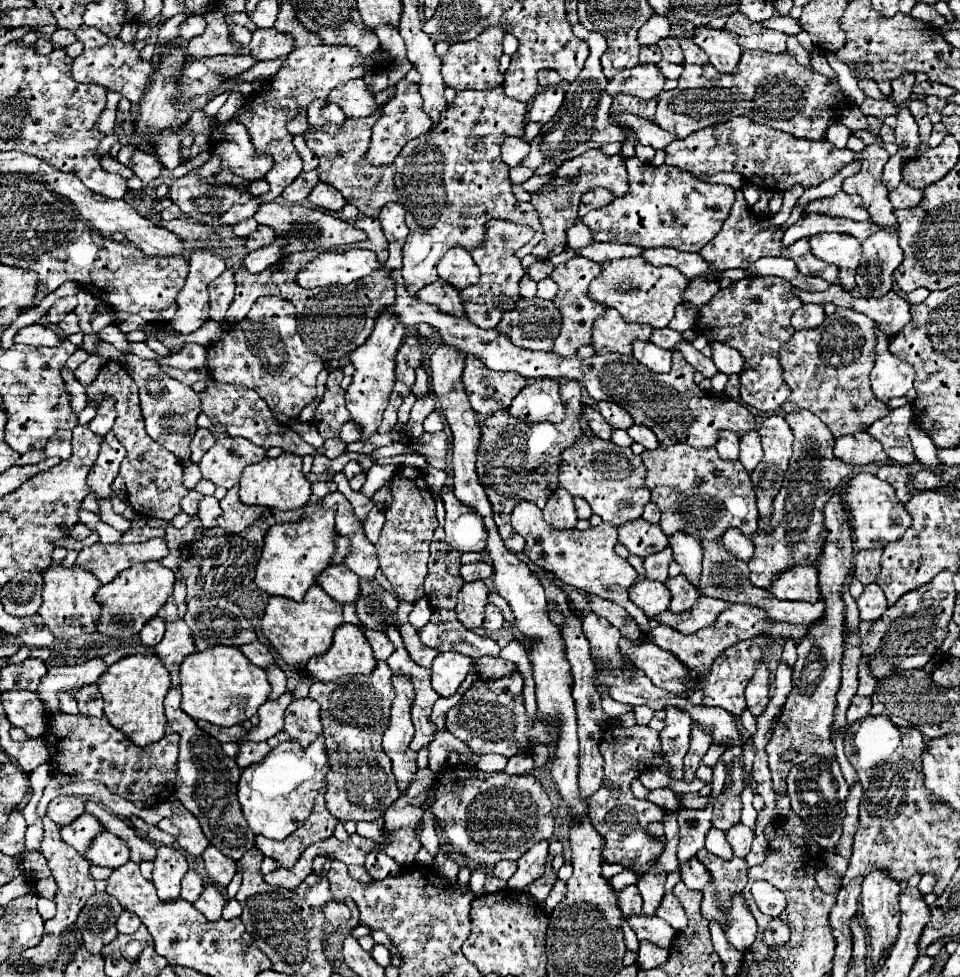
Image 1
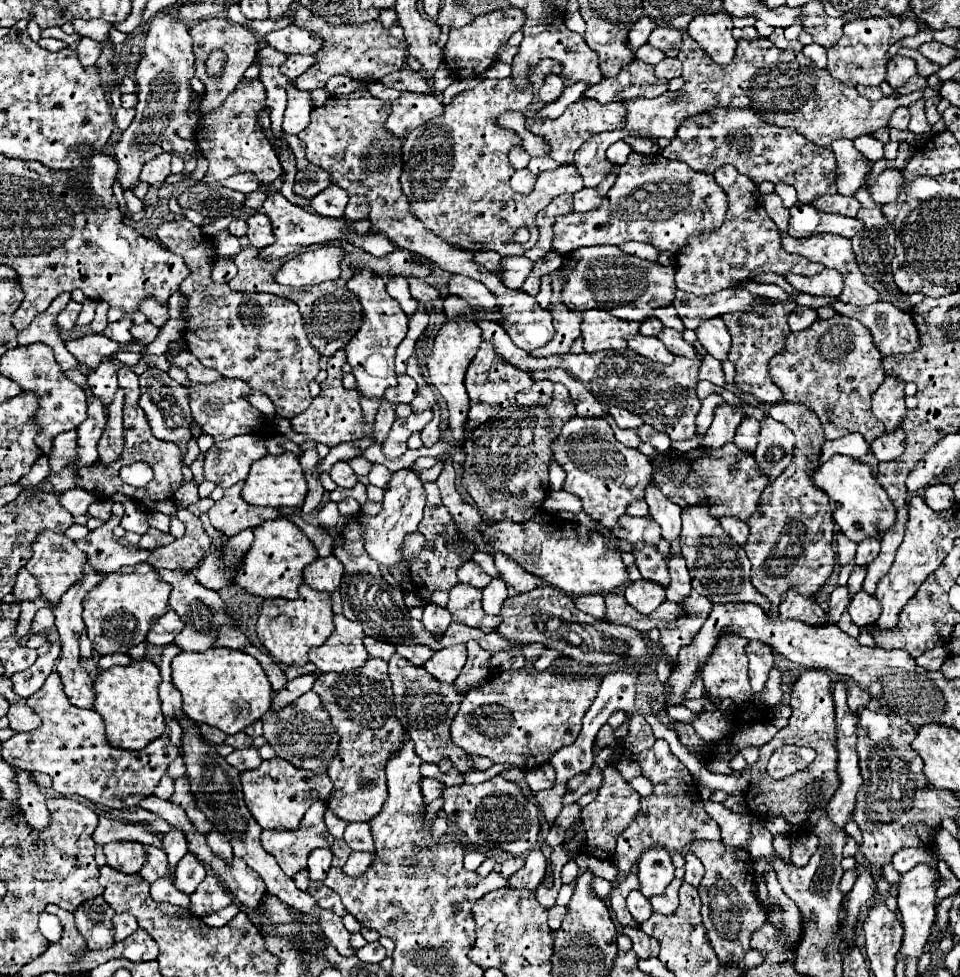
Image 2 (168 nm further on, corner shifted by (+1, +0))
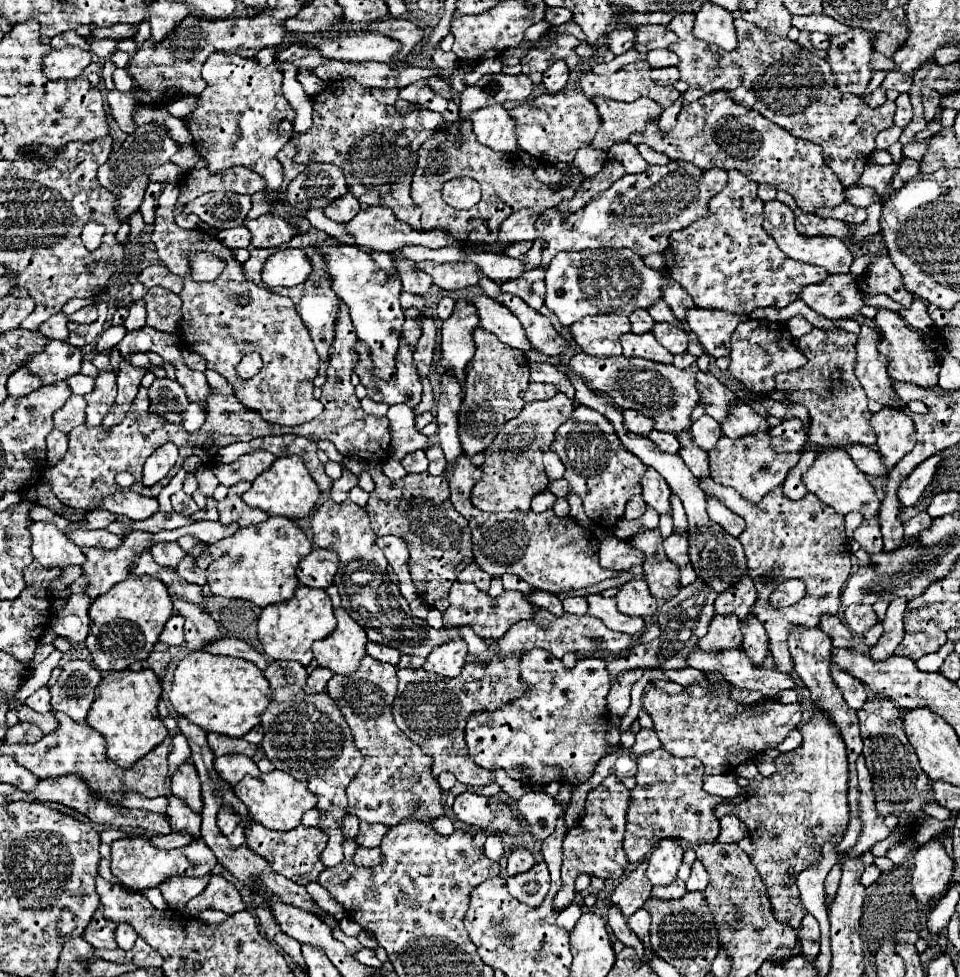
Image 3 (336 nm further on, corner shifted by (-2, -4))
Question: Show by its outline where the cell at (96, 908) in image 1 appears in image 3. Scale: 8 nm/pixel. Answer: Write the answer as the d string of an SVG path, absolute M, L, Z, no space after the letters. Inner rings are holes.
M99 906L91 918L91 922L87 924L85 932L83 932L83 940L89 942L93 948L107 948L107 950L115 950L117 942L115 942L115 922L105 920L103 916L103 906Z

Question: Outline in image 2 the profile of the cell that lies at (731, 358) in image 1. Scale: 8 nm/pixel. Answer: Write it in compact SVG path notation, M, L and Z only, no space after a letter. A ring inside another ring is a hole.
M720 316L702 322L696 328L696 334L698 334L698 340L708 354L712 354L716 360L726 360L728 358L730 334L728 334L726 324L722 322Z

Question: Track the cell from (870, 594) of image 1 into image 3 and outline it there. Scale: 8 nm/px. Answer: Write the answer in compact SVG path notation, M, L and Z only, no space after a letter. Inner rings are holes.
M851 604L849 608L845 608L843 614L845 614L845 622L849 624L849 628L857 634L863 634L865 630L869 630L871 626L879 622L877 614L867 604Z

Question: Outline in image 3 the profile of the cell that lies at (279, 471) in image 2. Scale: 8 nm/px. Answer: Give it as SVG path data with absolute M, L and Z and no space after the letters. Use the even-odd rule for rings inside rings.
M299 456L277 458L271 464L271 468L265 470L263 474L259 474L253 480L253 486L243 494L243 502L247 506L259 508L259 510L267 512L269 516L287 516L287 518L293 518L293 516L305 518L319 504L319 498L321 498L319 488Z

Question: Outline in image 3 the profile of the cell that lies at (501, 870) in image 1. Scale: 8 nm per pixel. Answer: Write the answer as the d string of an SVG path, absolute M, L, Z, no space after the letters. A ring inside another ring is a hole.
M515 848L509 854L509 860L507 860L507 874L515 876L515 874L521 874L521 872L527 872L533 864L535 864L535 860L533 860L533 856L531 856L529 850Z

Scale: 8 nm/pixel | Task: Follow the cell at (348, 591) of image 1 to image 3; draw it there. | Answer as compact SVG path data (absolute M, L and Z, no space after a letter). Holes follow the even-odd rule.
M313 548L311 554L299 562L299 582L309 588L327 590L333 584L333 578L339 568L339 556L331 550Z

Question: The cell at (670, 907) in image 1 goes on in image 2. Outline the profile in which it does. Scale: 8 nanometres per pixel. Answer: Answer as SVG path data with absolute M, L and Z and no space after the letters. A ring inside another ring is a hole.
M674 878L674 880L668 884L668 888L664 890L664 894L652 896L652 898L650 898L652 910L658 912L658 914L666 914L666 916L674 914L676 908L678 908L678 890L680 890L680 886L682 886L682 880L676 880L676 878Z

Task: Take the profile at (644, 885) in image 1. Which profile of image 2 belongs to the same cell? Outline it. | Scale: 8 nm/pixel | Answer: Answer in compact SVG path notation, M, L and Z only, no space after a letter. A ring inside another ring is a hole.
M660 848L646 850L638 860L638 876L640 876L640 892L646 898L662 894L674 878L674 864L670 852Z

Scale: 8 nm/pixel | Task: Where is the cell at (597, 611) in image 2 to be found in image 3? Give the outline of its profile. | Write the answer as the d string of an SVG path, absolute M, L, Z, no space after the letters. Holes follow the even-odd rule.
M569 596L563 600L563 608L569 614L587 614L587 598L585 596Z

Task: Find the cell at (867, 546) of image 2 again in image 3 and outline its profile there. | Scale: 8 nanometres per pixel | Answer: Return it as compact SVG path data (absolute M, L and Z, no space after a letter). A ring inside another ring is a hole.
M863 522L859 530L855 530L853 536L861 548L867 550L869 556L883 552L883 542L881 542L881 532L879 532L879 522Z

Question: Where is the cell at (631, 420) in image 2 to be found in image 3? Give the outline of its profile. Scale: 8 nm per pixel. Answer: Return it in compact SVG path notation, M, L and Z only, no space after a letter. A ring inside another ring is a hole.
M623 410L623 424L625 424L627 432L639 434L639 436L647 436L653 430L651 418L647 418L635 410Z

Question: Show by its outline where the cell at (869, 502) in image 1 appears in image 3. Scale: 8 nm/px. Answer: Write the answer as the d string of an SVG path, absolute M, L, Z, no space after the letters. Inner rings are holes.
M843 448L835 450L823 450L821 456L813 462L811 470L805 472L803 482L809 492L813 492L821 502L831 506L837 514L849 514L849 512L859 512L863 520L875 520L879 518L879 508L881 502L875 494L875 488L867 480L867 476L855 466L851 456Z

